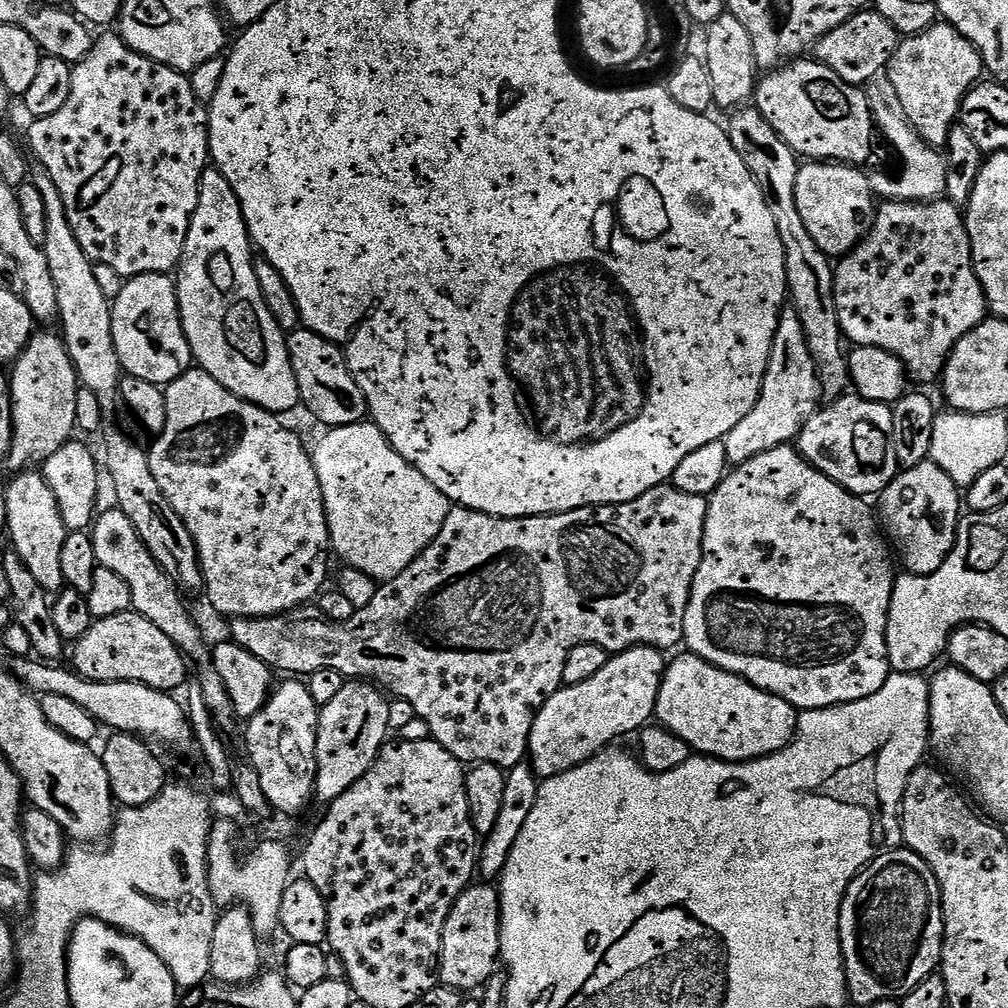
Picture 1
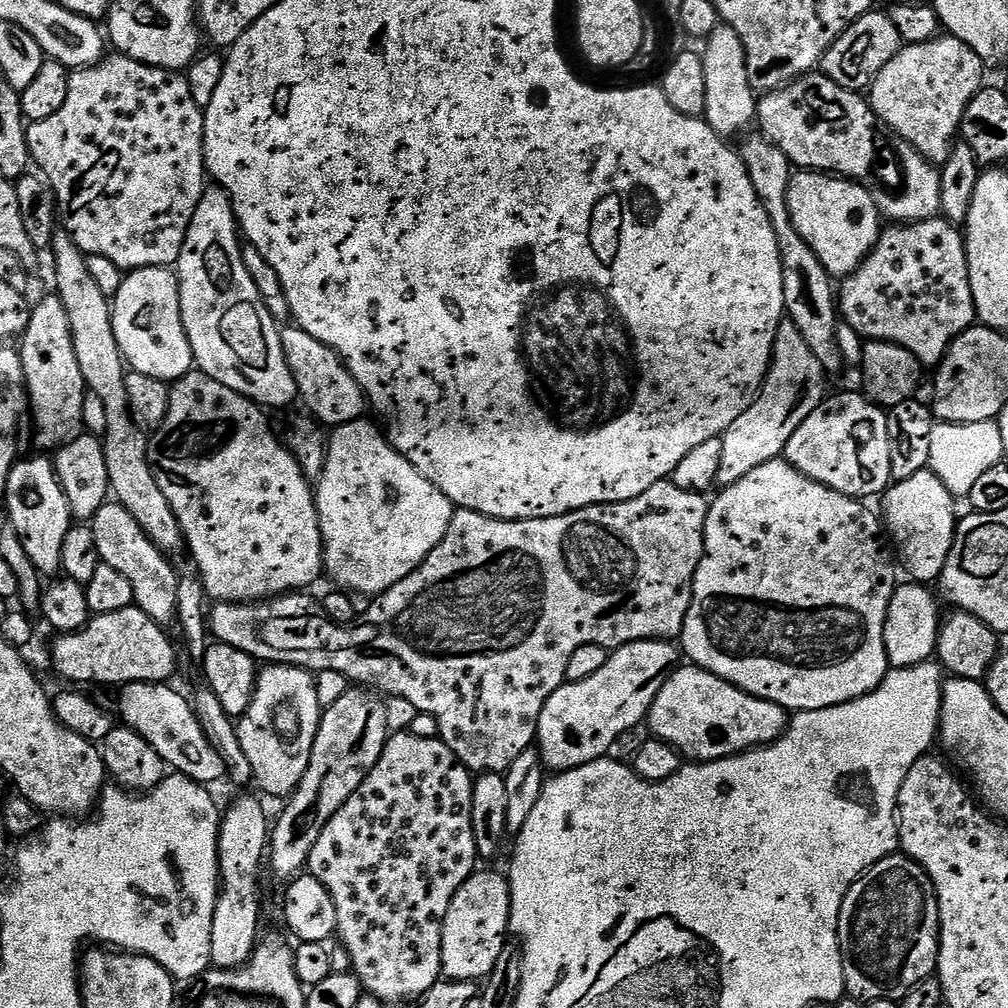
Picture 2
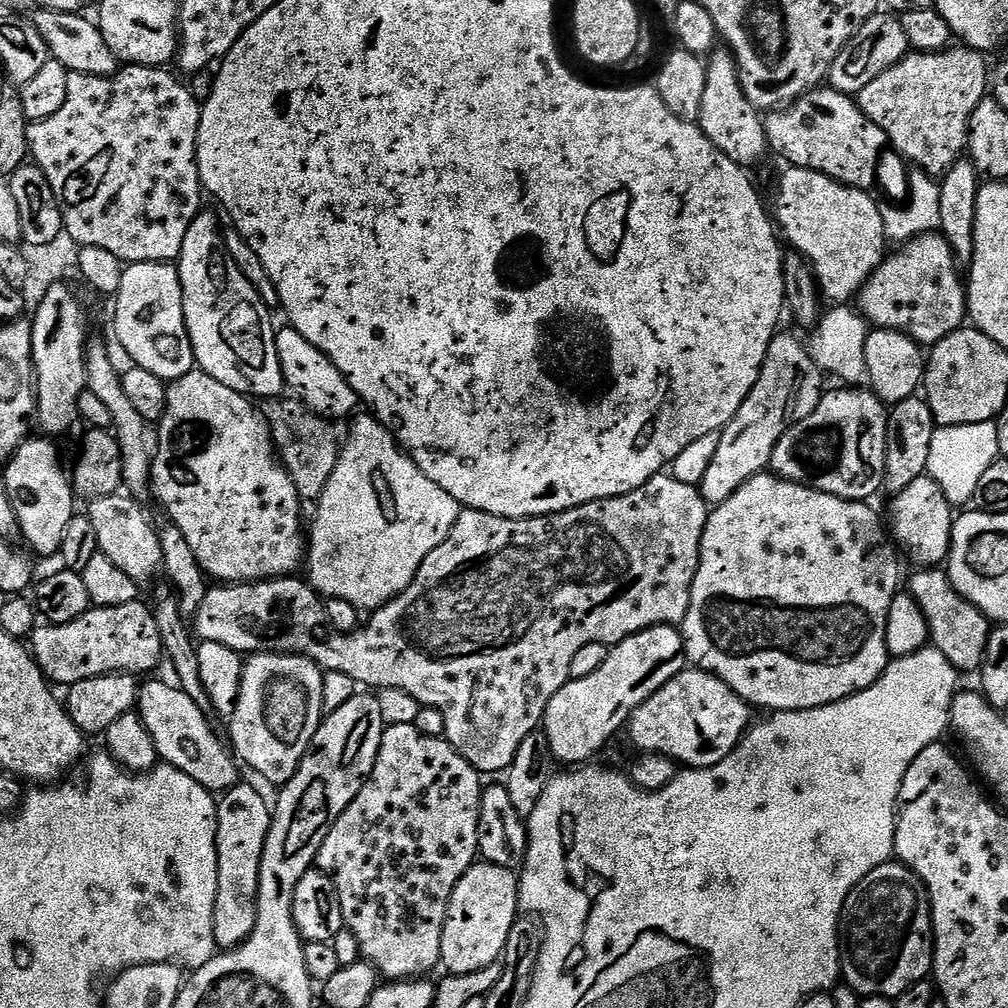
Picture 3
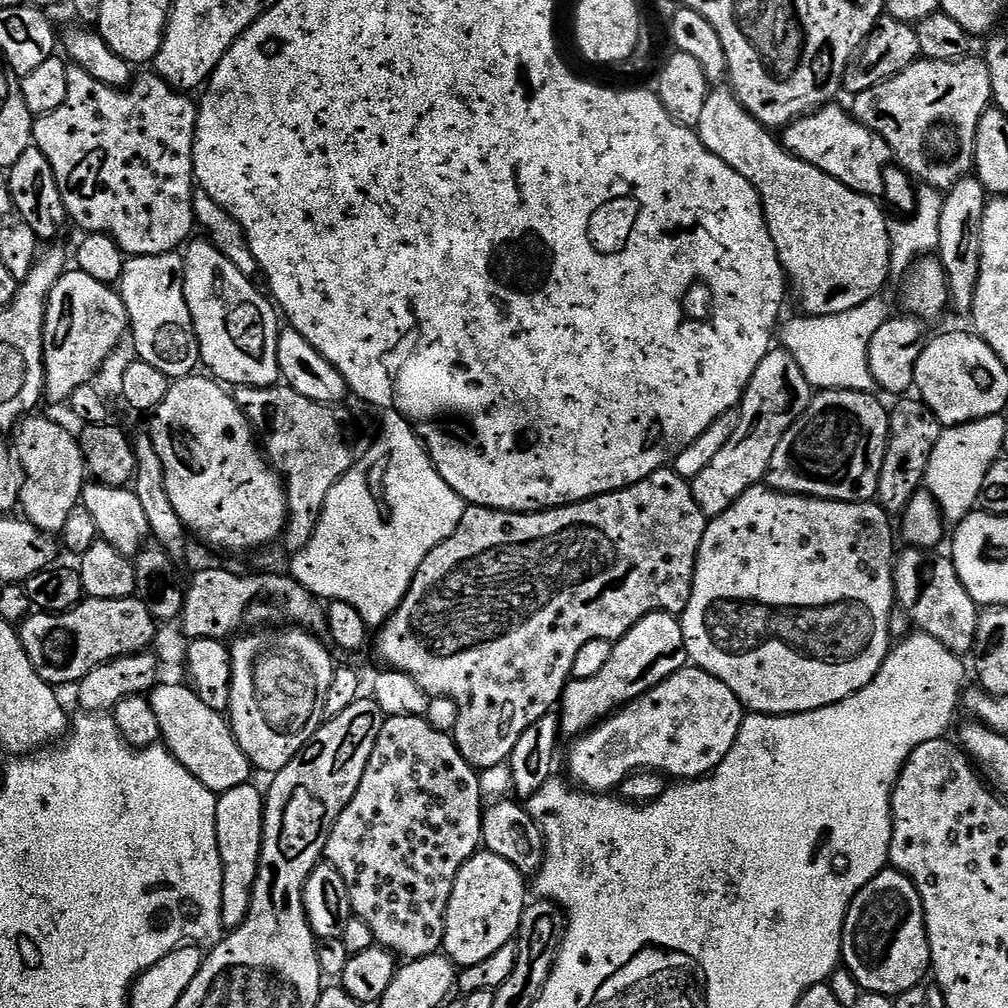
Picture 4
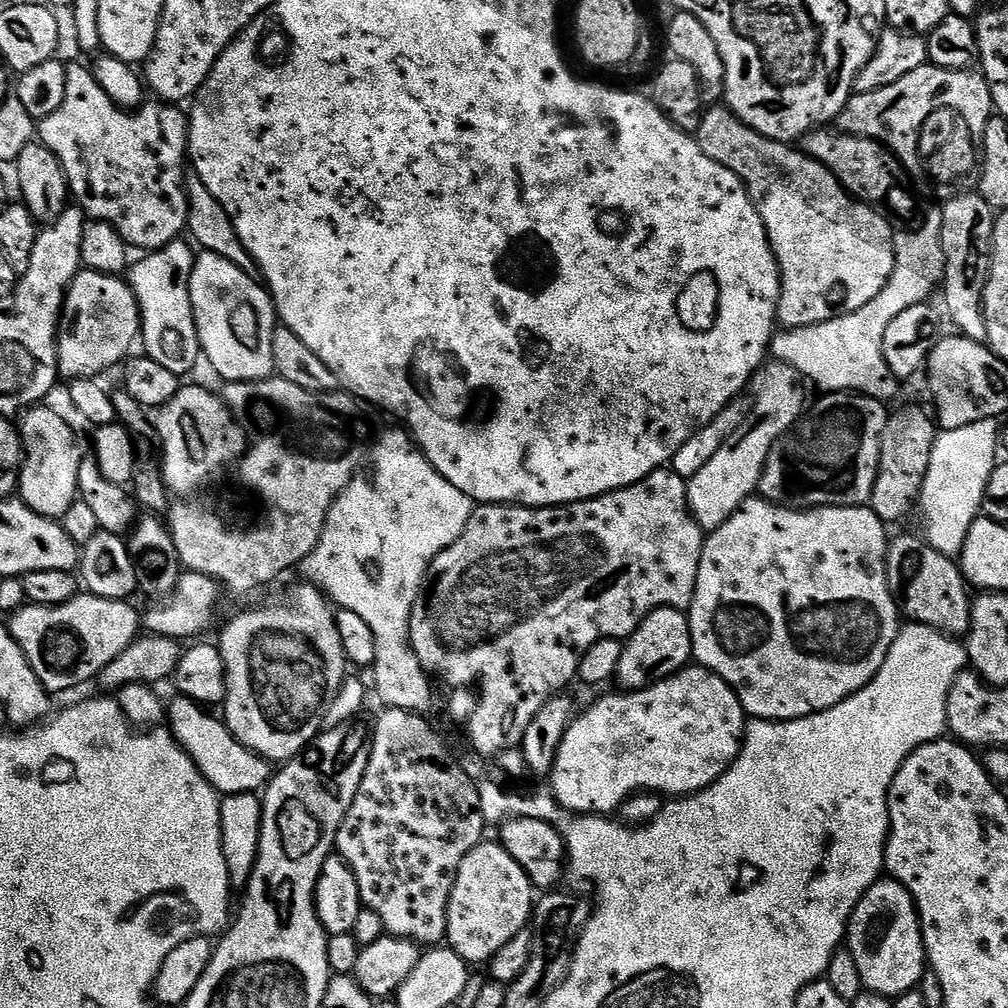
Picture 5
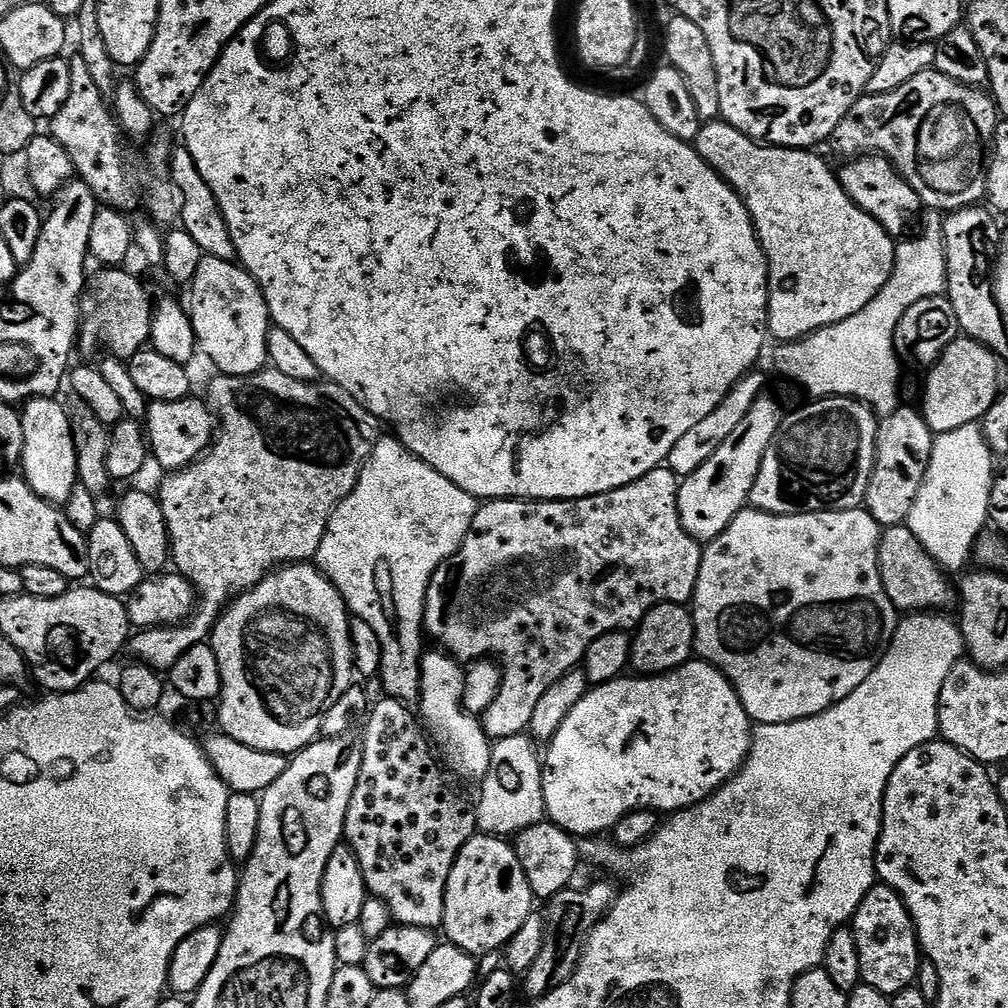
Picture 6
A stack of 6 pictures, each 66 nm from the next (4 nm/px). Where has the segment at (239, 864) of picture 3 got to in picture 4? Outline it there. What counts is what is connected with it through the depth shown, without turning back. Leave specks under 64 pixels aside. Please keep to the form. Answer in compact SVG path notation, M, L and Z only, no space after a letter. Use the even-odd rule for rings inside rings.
M249 782L234 790L219 793L216 802L218 854L222 858L222 922L228 930L237 928L250 910L254 882L260 869L260 856L264 853L266 796L254 785Z

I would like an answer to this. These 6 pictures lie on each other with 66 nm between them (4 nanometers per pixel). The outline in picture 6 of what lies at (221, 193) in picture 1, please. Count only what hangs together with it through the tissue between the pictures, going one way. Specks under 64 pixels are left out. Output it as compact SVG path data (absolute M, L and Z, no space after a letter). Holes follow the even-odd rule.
M205 256L203 260L198 262L198 270L193 274L190 287L192 287L192 308L190 304L190 315L192 318L192 329L196 335L196 343L212 359L212 364L216 367L217 373L226 376L253 376L254 373L261 371L268 364L268 351L266 350L266 338L270 327L270 317L268 315L268 303L260 289L260 283L255 280L249 272L244 271L239 263L223 260L222 258L214 258L213 256Z

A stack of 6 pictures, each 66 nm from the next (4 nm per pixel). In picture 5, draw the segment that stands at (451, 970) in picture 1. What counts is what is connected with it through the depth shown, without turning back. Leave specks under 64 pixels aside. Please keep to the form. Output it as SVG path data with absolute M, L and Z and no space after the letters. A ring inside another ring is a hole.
M482 842L477 848L470 850L470 854L466 854L466 858L462 858L462 866L456 875L454 890L450 894L450 902L448 903L448 934L446 944L447 947L453 948L469 966L480 966L483 960L484 963L491 961L492 956L498 954L498 950L502 950L502 946L506 946L506 942L510 942L514 938L514 934L525 931L529 927L534 911L534 889L532 883L528 881L527 874L522 870L522 866L518 866L518 862L514 862L514 858L510 858L510 854L499 842L488 843Z

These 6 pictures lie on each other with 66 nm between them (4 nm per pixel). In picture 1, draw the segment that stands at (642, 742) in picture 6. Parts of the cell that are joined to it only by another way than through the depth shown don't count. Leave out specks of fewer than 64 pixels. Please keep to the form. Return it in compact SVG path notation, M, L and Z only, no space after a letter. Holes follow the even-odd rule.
M683 655L664 669L654 716L689 744L693 753L721 760L757 760L792 743L798 719L793 704L756 688L738 674L706 662L701 656Z

